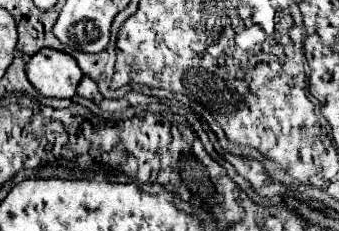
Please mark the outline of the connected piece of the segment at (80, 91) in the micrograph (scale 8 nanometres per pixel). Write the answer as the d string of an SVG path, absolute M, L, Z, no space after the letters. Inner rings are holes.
M83 77L81 85L77 87L77 95L85 97L85 99L91 99L91 101L97 103L97 105L99 105L99 101L103 99L101 93L99 93L99 89L97 89L97 83L95 83L93 79L89 79L89 77Z

